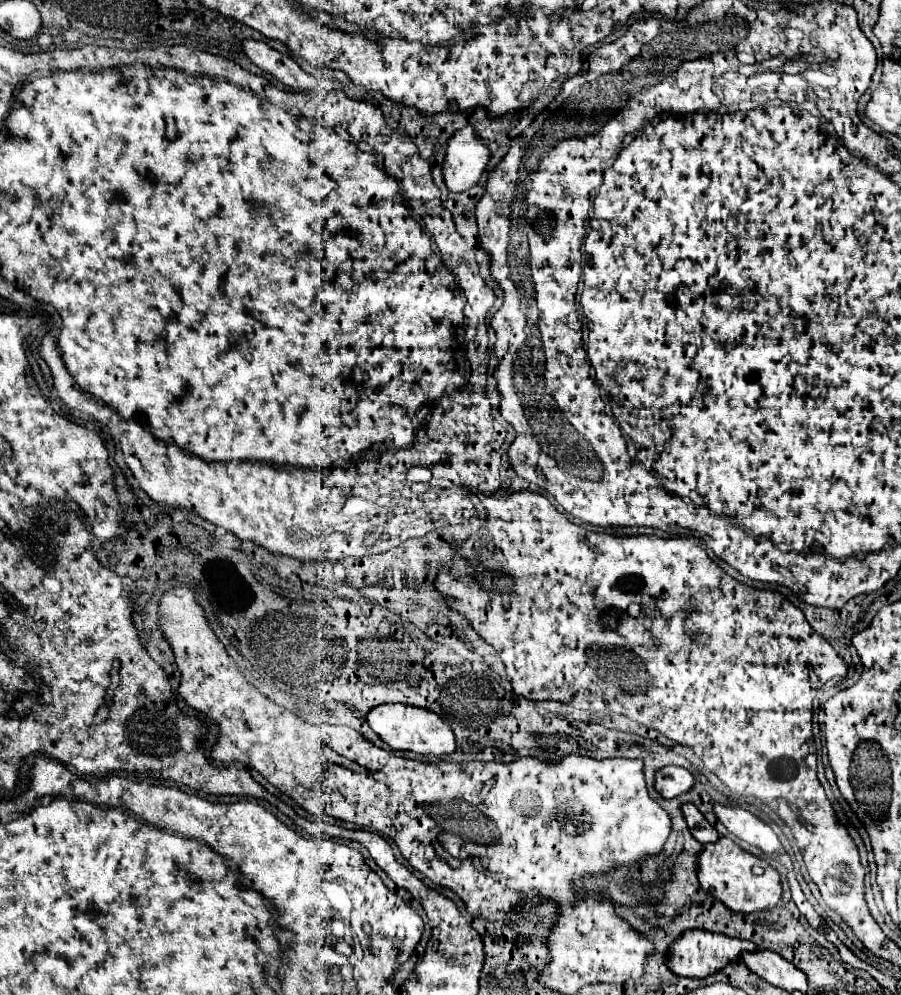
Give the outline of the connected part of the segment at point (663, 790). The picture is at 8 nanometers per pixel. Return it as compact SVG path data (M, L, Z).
M669 765L669 767L659 769L659 773L655 777L655 789L665 799L679 797L679 795L691 791L693 785L695 785L695 777L687 769L675 767L675 765Z

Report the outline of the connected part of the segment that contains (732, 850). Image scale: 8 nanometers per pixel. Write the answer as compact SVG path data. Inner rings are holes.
M721 837L717 843L705 845L703 853L699 855L699 883L705 891L709 891L713 897L725 903L725 907L737 913L755 913L755 911L773 909L779 905L783 895L779 873L769 863L743 851L727 837ZM755 865L763 867L761 875L755 875L751 871Z

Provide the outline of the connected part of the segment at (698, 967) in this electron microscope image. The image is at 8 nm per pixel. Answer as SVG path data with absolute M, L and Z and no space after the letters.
M691 929L685 931L671 947L669 947L669 969L681 977L695 977L695 979L705 979L713 973L719 973L725 965L737 963L741 959L741 953L757 953L759 947L753 945L751 941L743 939L733 939L727 935L703 931L703 929Z

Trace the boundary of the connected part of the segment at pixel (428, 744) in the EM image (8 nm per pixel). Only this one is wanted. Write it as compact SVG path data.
M405 703L377 705L369 711L367 723L383 739L383 743L389 745L393 751L415 753L415 755L433 755L433 757L453 755L457 751L453 729L441 715L437 715L429 709L421 709L421 707L413 707L413 705L405 705Z

